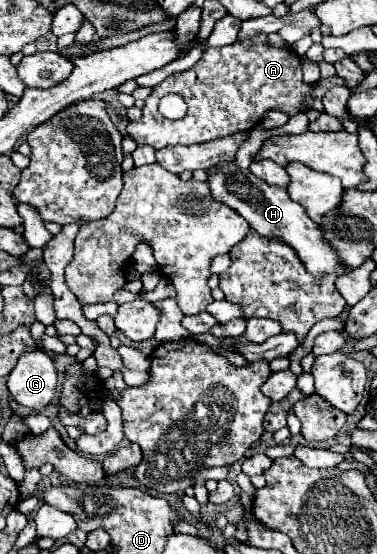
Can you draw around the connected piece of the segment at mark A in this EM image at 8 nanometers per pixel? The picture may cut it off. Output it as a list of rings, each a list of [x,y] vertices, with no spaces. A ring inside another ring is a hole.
[[[257,35],[257,37],[245,39],[245,41],[235,41],[227,47],[205,49],[203,57],[191,69],[169,75],[161,85],[153,87],[153,93],[149,95],[149,99],[145,101],[145,107],[141,109],[143,117],[135,123],[129,123],[127,133],[129,133],[129,137],[133,137],[137,141],[137,145],[151,145],[153,149],[163,149],[169,145],[199,145],[199,143],[207,143],[207,141],[213,141],[213,139],[219,139],[219,137],[225,137],[225,135],[231,135],[237,131],[253,129],[255,125],[259,125],[261,117],[271,109],[277,109],[289,117],[303,113],[303,111],[307,111],[309,97],[321,101],[325,97],[325,93],[333,87],[345,87],[345,81],[335,75],[335,77],[329,77],[329,83],[315,83],[315,85],[305,83],[301,77],[301,61],[299,61],[297,53],[293,49],[269,47],[267,35]],[[167,93],[179,93],[185,99],[189,111],[183,119],[171,121],[171,119],[165,119],[157,111],[161,97],[165,97]]]

